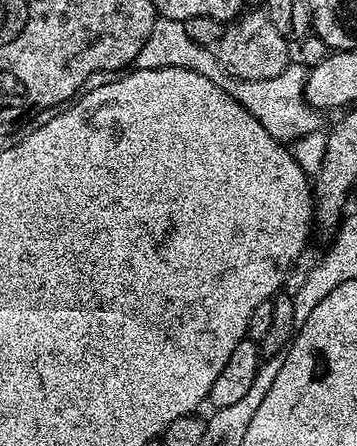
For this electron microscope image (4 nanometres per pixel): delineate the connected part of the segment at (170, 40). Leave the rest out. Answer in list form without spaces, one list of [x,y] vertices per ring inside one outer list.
[[[155,17],[152,32],[140,48],[132,63],[135,70],[155,70],[156,68],[184,68],[192,72],[200,72],[200,76],[208,76],[228,96],[232,96],[256,120],[260,120],[264,132],[283,144],[293,144],[300,136],[319,129],[319,111],[306,103],[306,75],[307,67],[301,64],[291,64],[284,68],[278,76],[270,80],[240,80],[236,76],[226,73],[218,64],[215,51],[208,46],[196,44],[189,39],[185,22],[177,22],[171,18]]]

